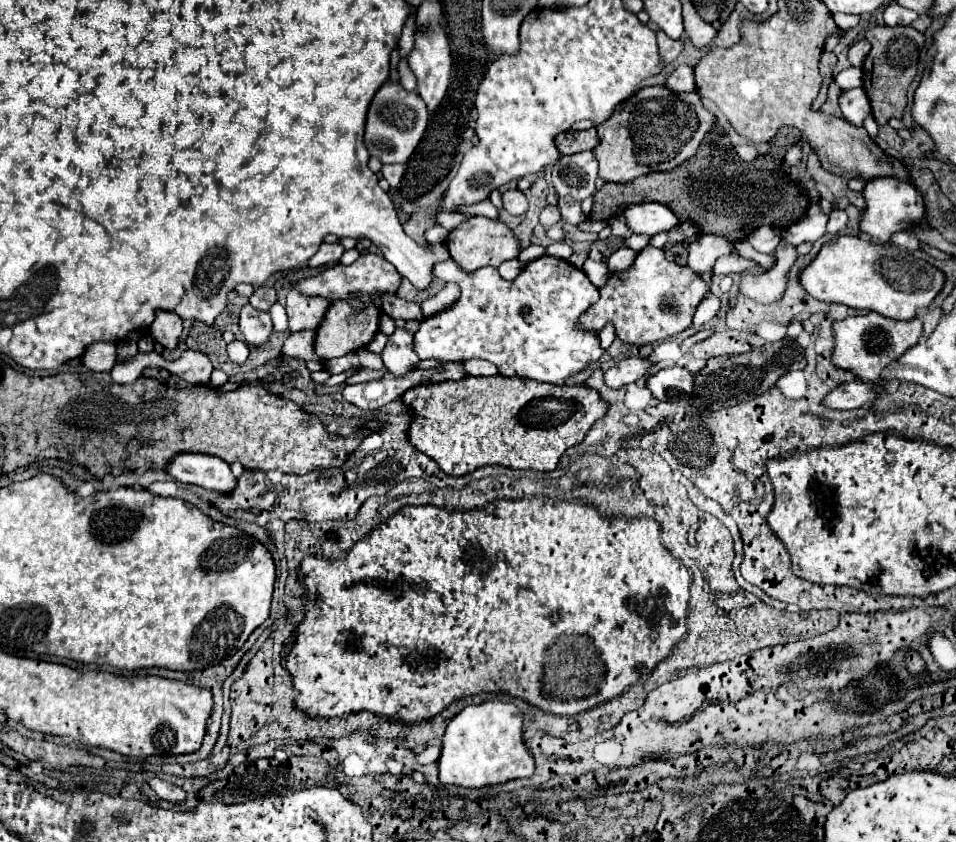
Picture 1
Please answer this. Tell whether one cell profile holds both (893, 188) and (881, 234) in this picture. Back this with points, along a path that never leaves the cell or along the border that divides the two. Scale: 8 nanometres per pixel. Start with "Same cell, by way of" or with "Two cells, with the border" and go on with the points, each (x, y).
Same cell, by way of (885, 211)

